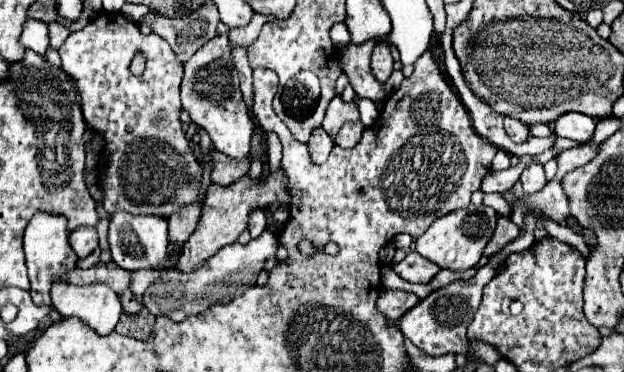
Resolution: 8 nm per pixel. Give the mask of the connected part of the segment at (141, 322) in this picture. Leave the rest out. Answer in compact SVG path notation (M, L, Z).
M145 308L139 312L139 316L135 320L133 318L127 318L123 314L121 320L117 322L117 332L119 334L127 334L127 336L137 338L137 340L147 340L147 338L151 338L155 320L157 318L149 310L145 310Z

